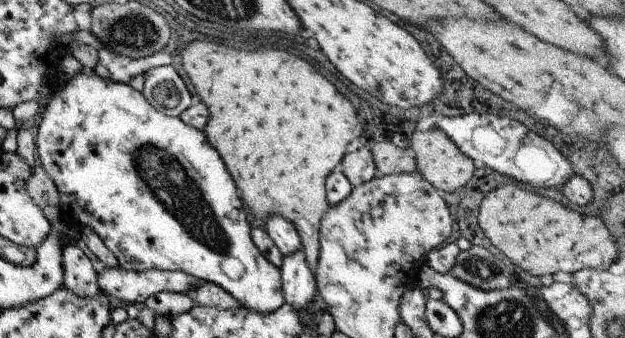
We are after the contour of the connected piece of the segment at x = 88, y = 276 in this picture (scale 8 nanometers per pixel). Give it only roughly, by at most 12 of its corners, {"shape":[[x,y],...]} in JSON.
{"shape":[[73,242],[61,253],[62,287],[77,298],[97,298],[97,273]]}

